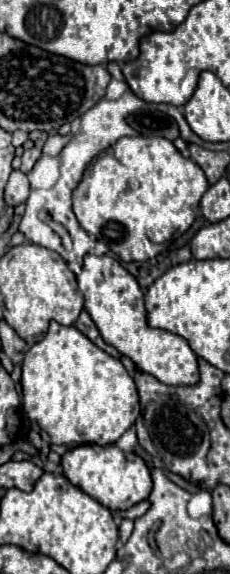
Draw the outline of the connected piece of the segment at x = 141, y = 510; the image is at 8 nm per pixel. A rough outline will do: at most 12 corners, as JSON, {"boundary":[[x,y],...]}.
{"boundary":[[142,501],[128,511],[114,513],[122,517],[142,517],[150,509],[150,501]]}

